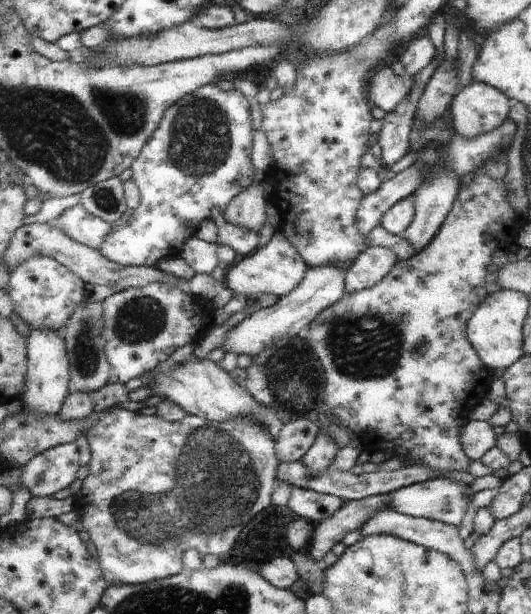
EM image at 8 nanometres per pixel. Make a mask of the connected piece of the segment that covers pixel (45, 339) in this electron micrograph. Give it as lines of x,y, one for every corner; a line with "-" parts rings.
49,328
30,329
28,338
28,377
25,382
25,394
22,396
23,407
29,412
41,416
60,414
66,398
69,396
71,383
71,360
62,335

